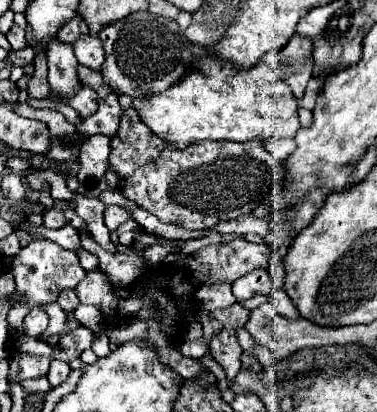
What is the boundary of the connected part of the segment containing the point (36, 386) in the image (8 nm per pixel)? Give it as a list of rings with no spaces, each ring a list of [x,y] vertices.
[[[40,376],[36,380],[24,380],[22,388],[32,390],[32,392],[50,392],[52,390],[52,386],[48,384],[48,376]]]

